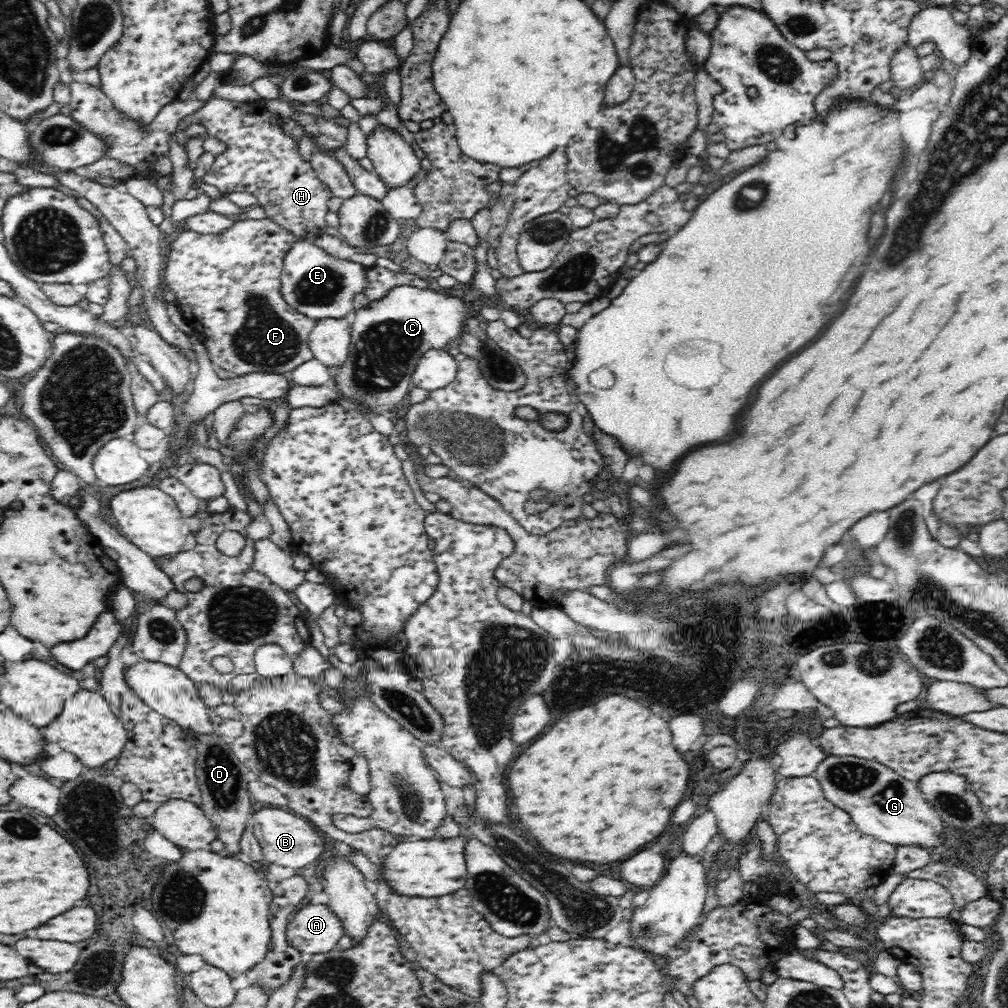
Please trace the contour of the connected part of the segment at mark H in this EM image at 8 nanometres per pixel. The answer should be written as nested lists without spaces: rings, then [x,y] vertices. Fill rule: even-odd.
[[[211,96],[198,112],[186,116],[178,124],[178,129],[185,127],[184,123],[188,120],[189,125],[199,121],[206,126],[208,135],[218,138],[225,144],[225,149],[220,154],[214,155],[211,167],[201,177],[206,184],[216,186],[224,196],[231,192],[250,192],[258,198],[257,205],[265,209],[266,216],[290,229],[298,242],[306,240],[314,242],[327,228],[325,216],[329,211],[328,200],[333,196],[332,189],[317,177],[318,173],[312,167],[311,161],[302,157],[298,141],[284,129],[282,119],[282,116],[268,109],[263,100],[234,102]]]

